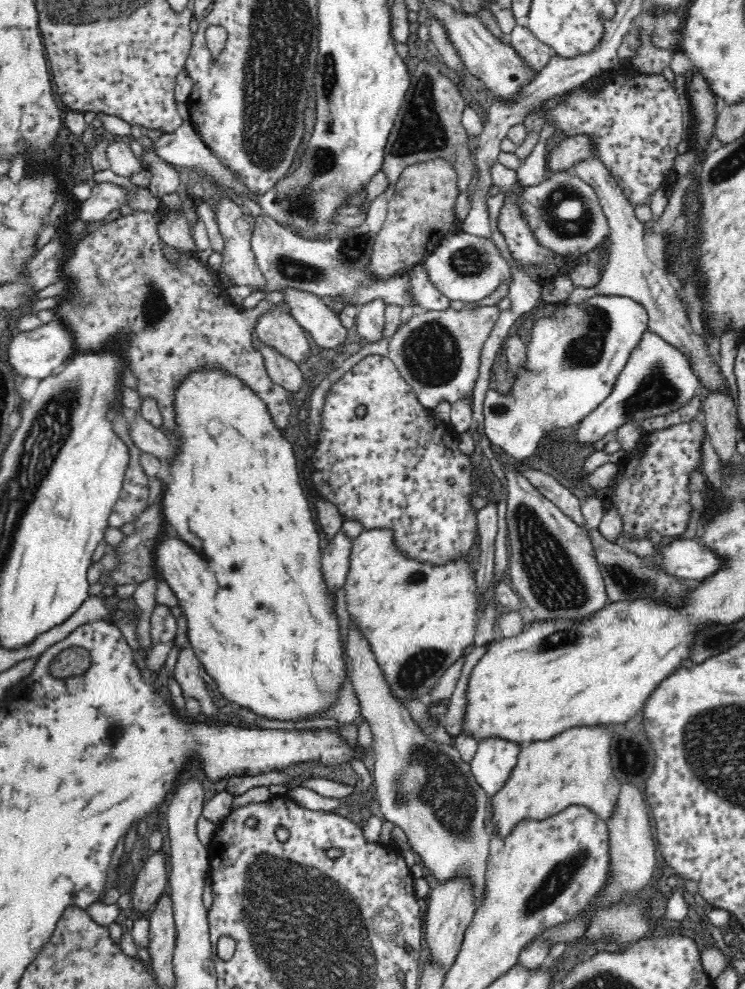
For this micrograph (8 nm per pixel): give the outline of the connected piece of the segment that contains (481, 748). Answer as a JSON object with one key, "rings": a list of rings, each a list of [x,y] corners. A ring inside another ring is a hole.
{"rings":[[[498,736],[478,740],[478,749],[469,762],[478,786],[487,796],[494,796],[515,768],[520,744]]]}

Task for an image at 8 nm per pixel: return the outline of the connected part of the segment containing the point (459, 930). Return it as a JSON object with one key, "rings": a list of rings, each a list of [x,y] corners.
{"rings":[[[454,875],[448,880],[442,881],[430,894],[427,913],[423,915],[426,921],[425,940],[430,955],[446,967],[446,972],[455,960],[455,954],[462,942],[464,931],[470,924],[476,909],[473,883],[465,875]]]}

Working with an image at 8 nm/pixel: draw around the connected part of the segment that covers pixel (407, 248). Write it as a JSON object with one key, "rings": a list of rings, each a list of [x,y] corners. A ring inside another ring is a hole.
{"rings":[[[434,158],[406,166],[395,182],[394,196],[366,269],[380,277],[404,276],[430,256],[446,237],[463,231],[462,222],[456,216],[459,194],[457,168],[449,158]]]}

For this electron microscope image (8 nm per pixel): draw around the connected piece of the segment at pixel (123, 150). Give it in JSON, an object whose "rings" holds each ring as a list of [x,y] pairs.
{"rings":[[[117,138],[106,147],[106,156],[111,165],[111,170],[118,176],[132,177],[144,169],[134,149],[129,145],[127,139]]]}

